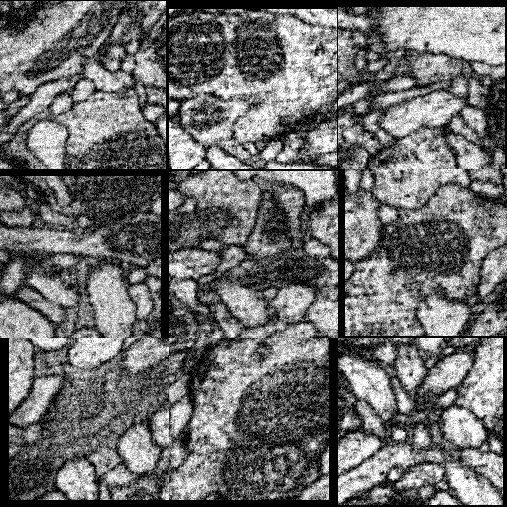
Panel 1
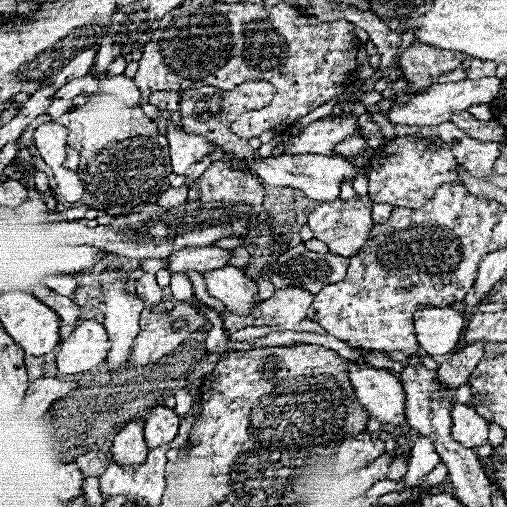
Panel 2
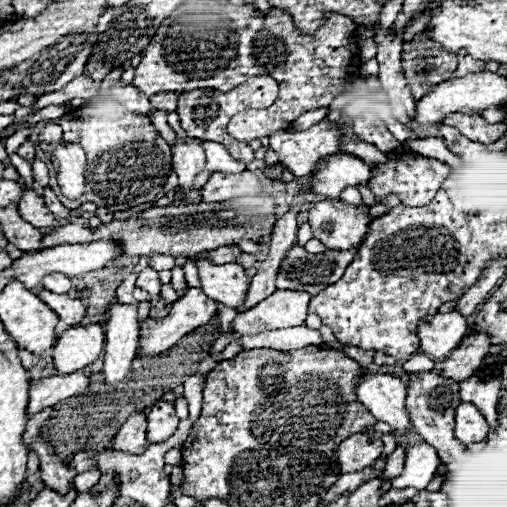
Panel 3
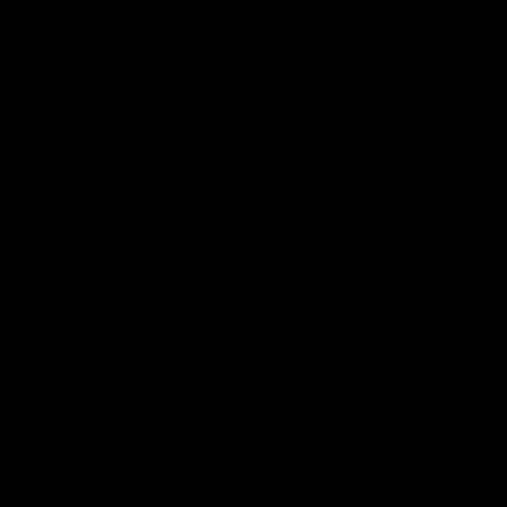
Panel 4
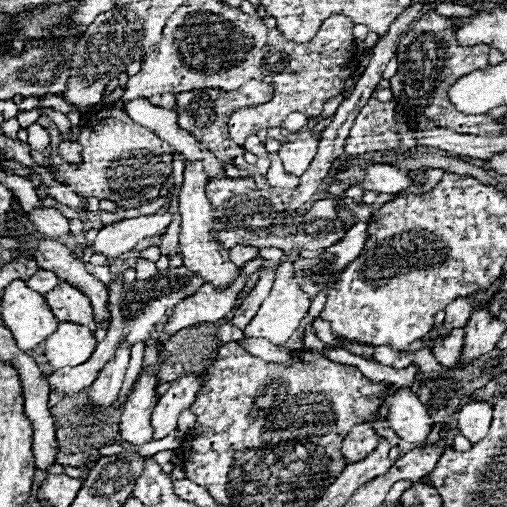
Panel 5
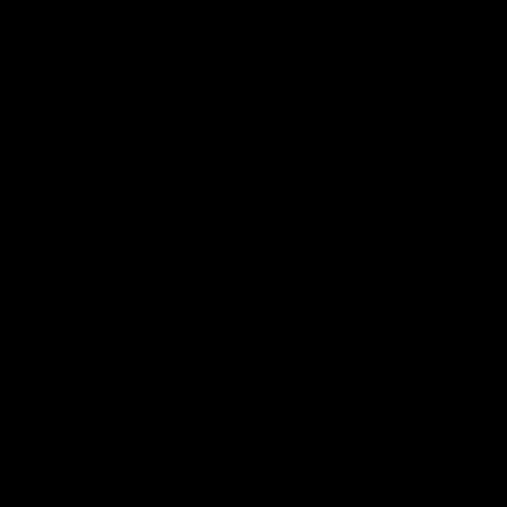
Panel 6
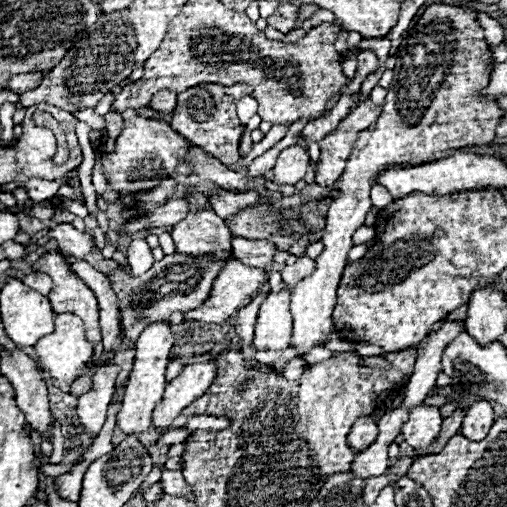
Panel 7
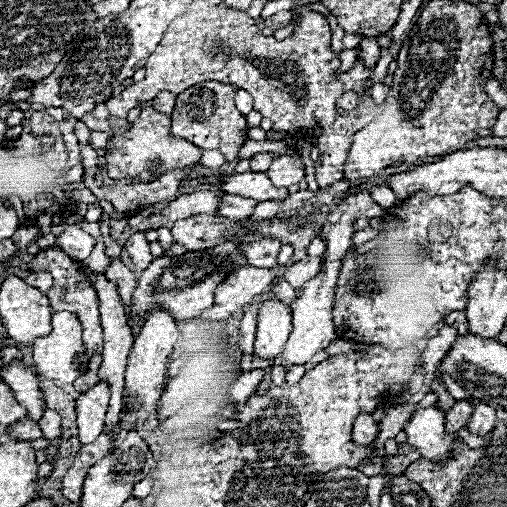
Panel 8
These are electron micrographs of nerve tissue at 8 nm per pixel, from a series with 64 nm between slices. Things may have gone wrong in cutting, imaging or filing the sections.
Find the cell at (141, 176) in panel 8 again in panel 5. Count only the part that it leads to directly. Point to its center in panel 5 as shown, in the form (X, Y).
(125, 163)

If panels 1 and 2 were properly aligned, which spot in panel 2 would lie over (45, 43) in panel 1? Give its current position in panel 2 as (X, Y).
(48, 43)

